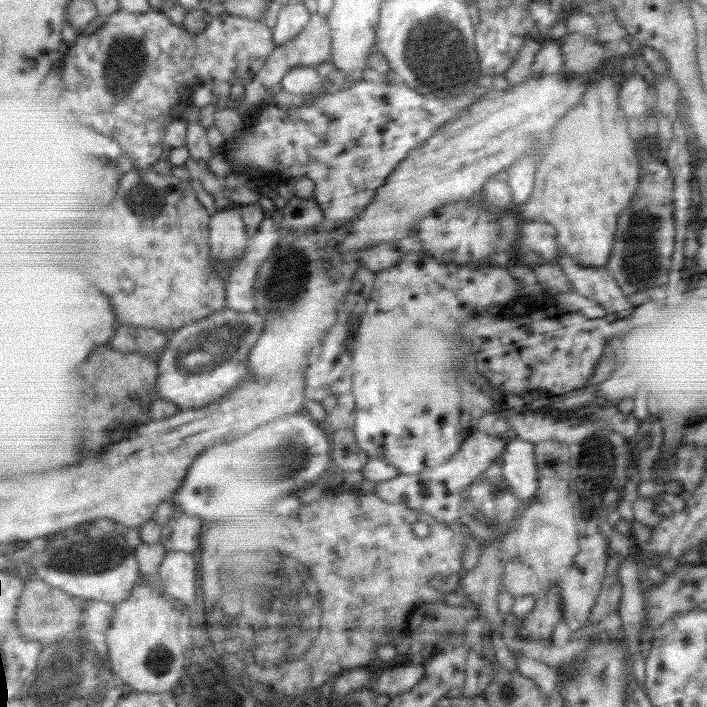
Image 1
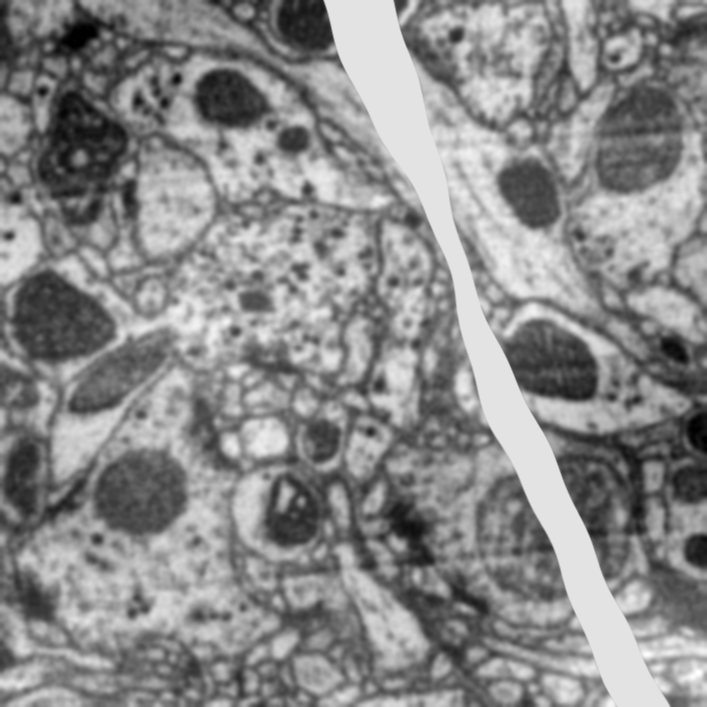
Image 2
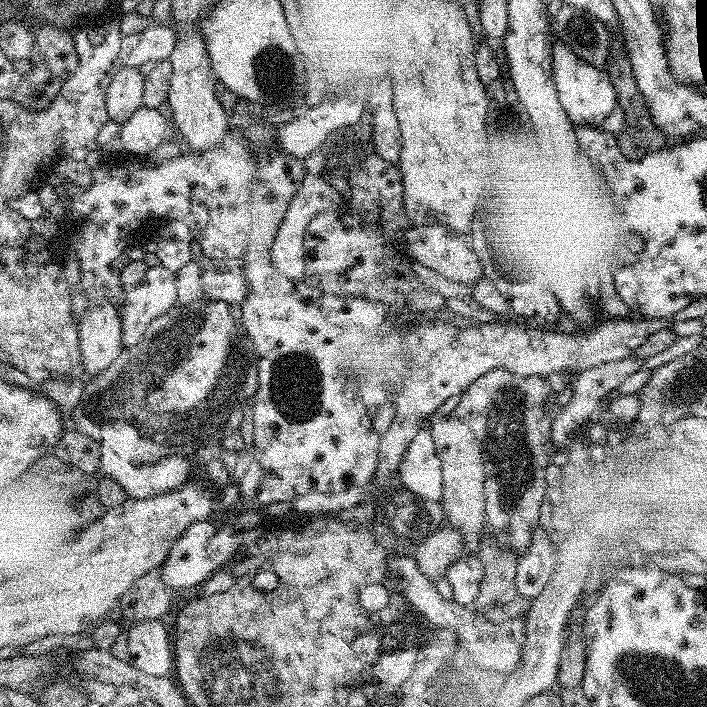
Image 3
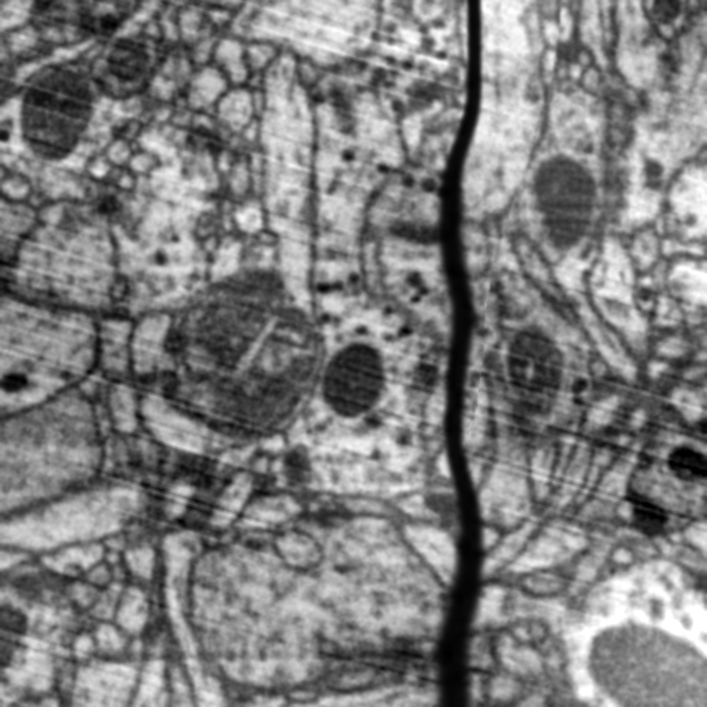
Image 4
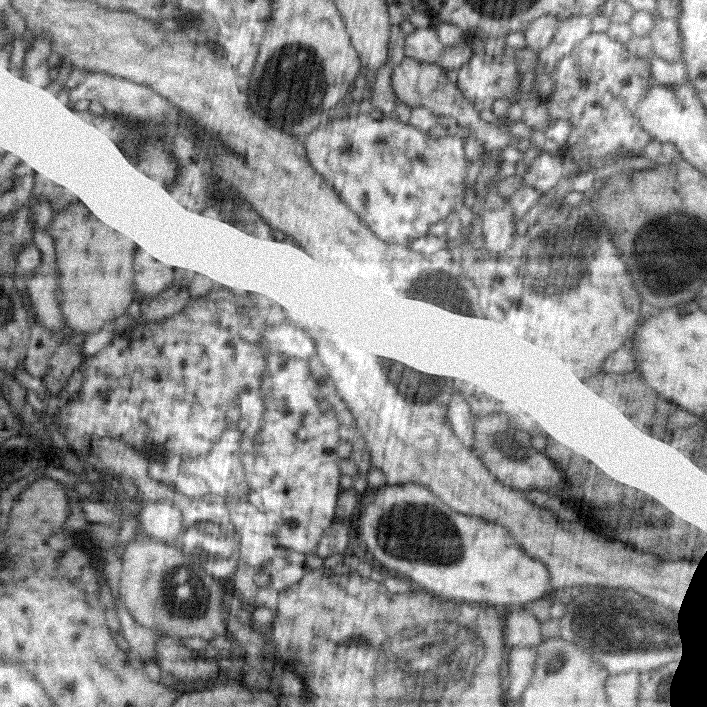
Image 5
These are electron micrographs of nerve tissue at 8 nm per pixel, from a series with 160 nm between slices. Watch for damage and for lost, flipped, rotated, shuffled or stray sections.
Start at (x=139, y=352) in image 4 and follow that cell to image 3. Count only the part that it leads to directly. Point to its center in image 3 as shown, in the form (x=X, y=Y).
(x=101, y=340)

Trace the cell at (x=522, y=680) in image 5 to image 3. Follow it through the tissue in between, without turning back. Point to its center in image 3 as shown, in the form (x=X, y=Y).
(x=149, y=643)

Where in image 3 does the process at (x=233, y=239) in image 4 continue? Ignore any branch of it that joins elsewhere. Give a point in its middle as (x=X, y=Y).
(x=157, y=292)

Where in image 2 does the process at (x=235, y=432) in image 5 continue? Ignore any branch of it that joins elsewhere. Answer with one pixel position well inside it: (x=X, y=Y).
(x=361, y=333)

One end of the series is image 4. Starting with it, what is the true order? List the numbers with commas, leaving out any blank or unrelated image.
4, 3, 1, 5, 2

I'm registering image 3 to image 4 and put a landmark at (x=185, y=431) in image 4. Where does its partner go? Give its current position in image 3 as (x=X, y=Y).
(x=145, y=461)

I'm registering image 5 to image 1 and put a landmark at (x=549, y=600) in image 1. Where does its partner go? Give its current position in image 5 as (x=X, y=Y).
(x=151, y=628)

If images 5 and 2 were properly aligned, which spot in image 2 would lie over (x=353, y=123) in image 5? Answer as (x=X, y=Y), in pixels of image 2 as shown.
(x=443, y=10)

